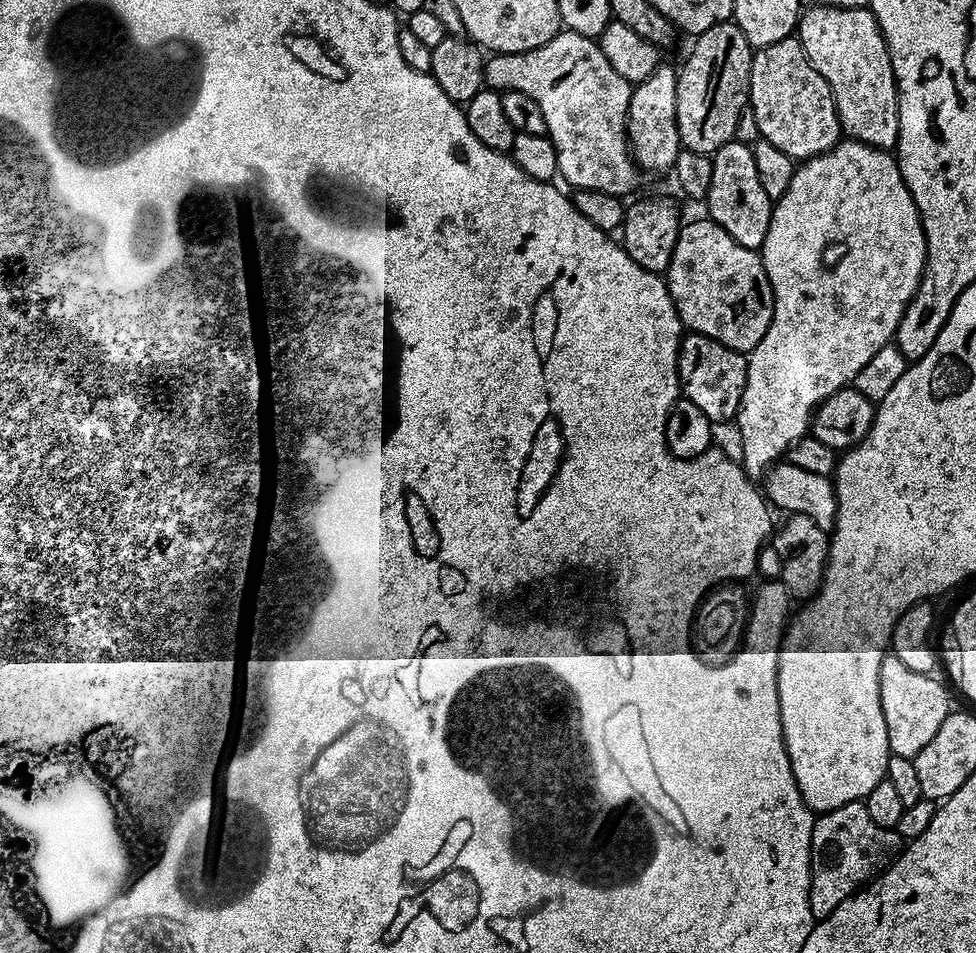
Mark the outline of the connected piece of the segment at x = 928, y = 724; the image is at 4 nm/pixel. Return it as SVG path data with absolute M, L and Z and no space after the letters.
M891 654L885 655L880 667L878 686L882 714L886 718L886 734L891 755L913 757L938 734L938 726L947 718L950 711L948 692L936 681L932 674L918 674L918 670L910 670L910 666L898 662Z

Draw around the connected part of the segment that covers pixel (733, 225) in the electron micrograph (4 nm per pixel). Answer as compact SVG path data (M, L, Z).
M731 139L712 156L712 165L714 175L710 178L710 190L706 197L707 215L742 246L757 250L763 248L766 230L770 230L774 202L768 197L766 190L762 190L762 181L758 178L758 166L754 166L751 147Z

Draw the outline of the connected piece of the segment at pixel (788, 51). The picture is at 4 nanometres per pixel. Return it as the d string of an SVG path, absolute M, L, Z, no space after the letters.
M795 35L755 49L748 91L760 136L778 146L778 150L793 161L803 162L811 156L821 156L840 143L842 133L834 94L826 78L822 78L806 58L806 50Z

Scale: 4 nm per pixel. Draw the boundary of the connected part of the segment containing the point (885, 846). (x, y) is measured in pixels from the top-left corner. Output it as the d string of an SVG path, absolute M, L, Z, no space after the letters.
M863 800L846 802L838 810L821 812L812 821L810 862L810 910L817 921L824 920L848 896L853 896L876 879L902 851L895 828L883 828L870 818Z

